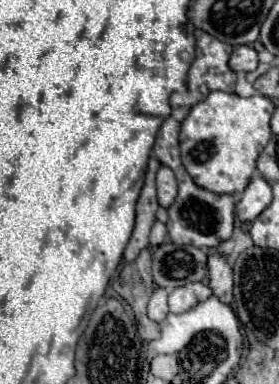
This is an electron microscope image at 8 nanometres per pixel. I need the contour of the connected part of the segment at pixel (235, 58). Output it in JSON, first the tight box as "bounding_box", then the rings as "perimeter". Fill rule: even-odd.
{"bounding_box":[231,46,257,72],"perimeter":[[[237,46],[231,54],[231,68],[235,72],[251,72],[257,68],[257,52],[253,46]]]}

